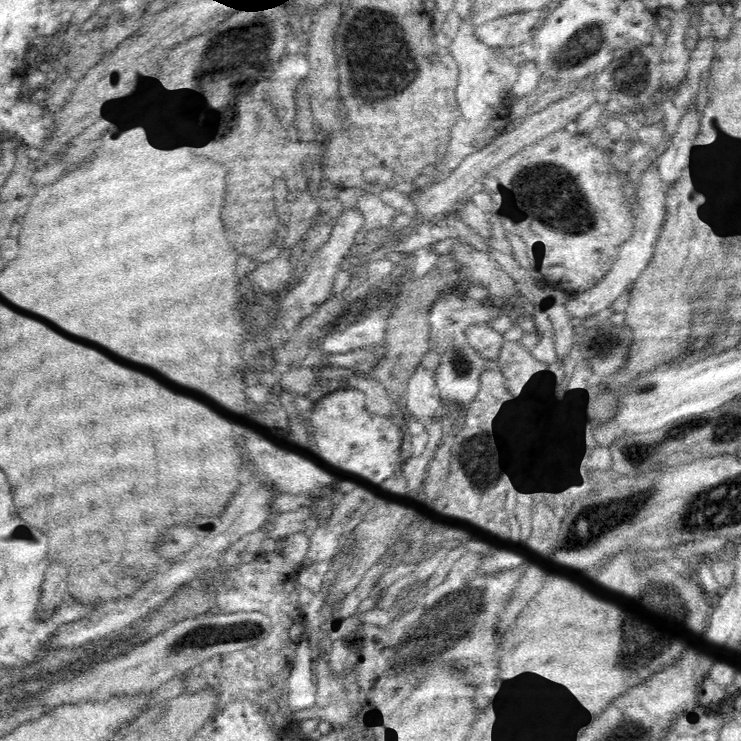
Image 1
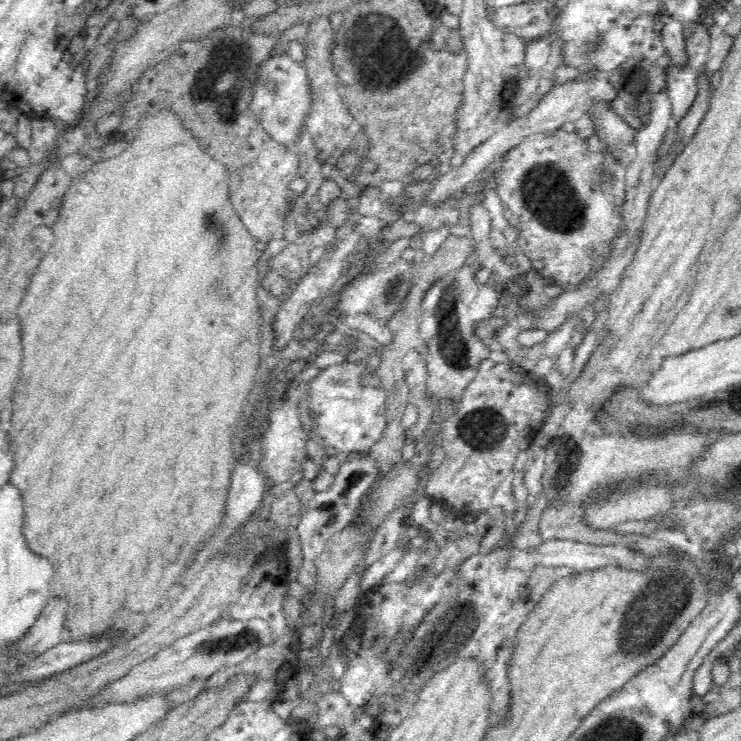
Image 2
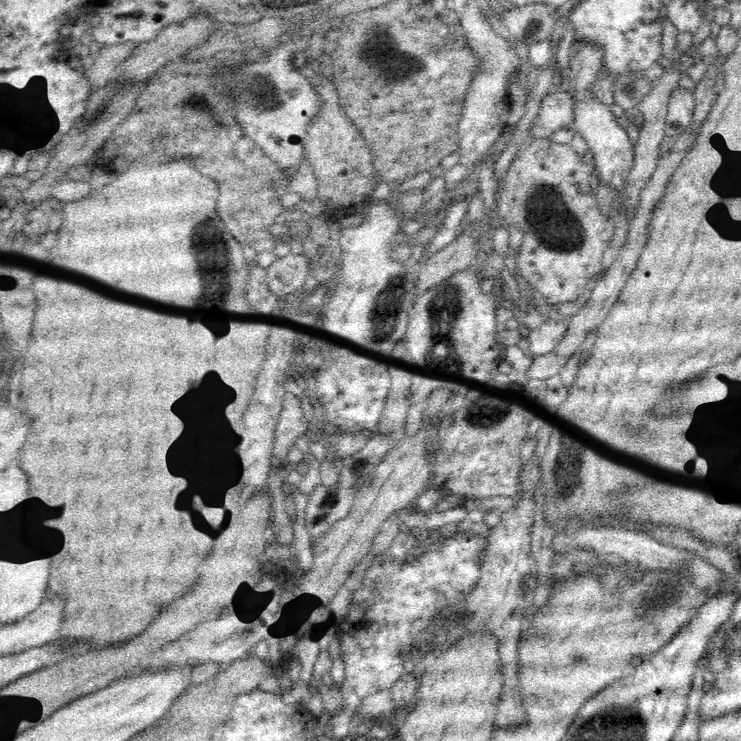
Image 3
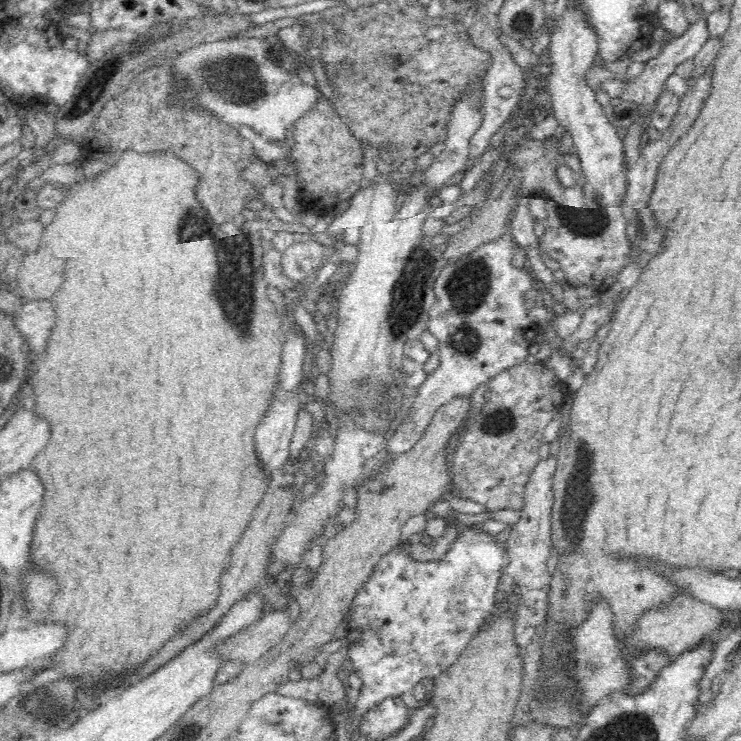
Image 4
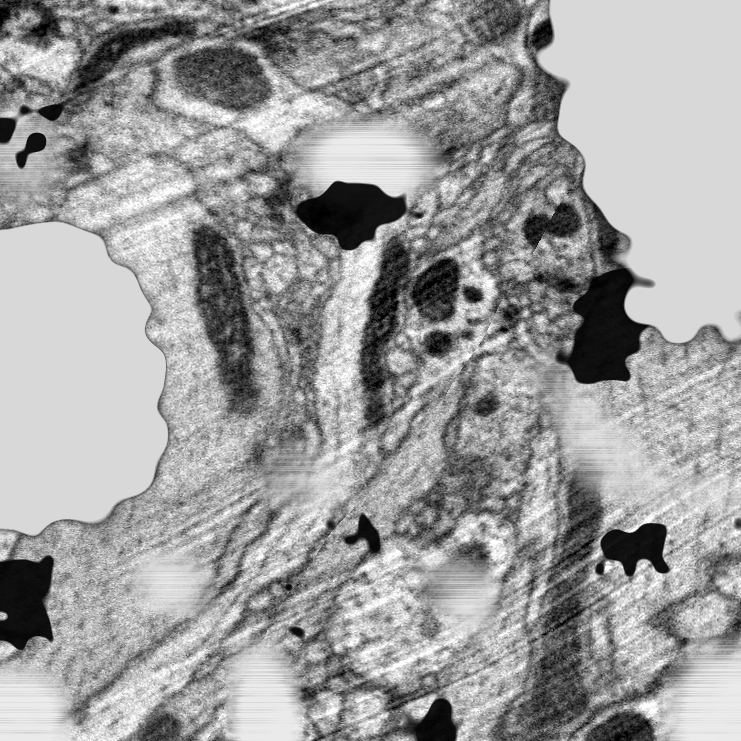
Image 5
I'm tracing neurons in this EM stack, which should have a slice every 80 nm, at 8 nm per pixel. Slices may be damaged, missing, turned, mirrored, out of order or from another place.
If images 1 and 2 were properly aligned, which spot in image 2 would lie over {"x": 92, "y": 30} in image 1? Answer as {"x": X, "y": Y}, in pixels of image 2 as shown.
{"x": 113, "y": 5}

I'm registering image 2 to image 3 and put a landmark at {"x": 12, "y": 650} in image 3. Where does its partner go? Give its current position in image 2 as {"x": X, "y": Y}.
{"x": 8, "y": 661}

